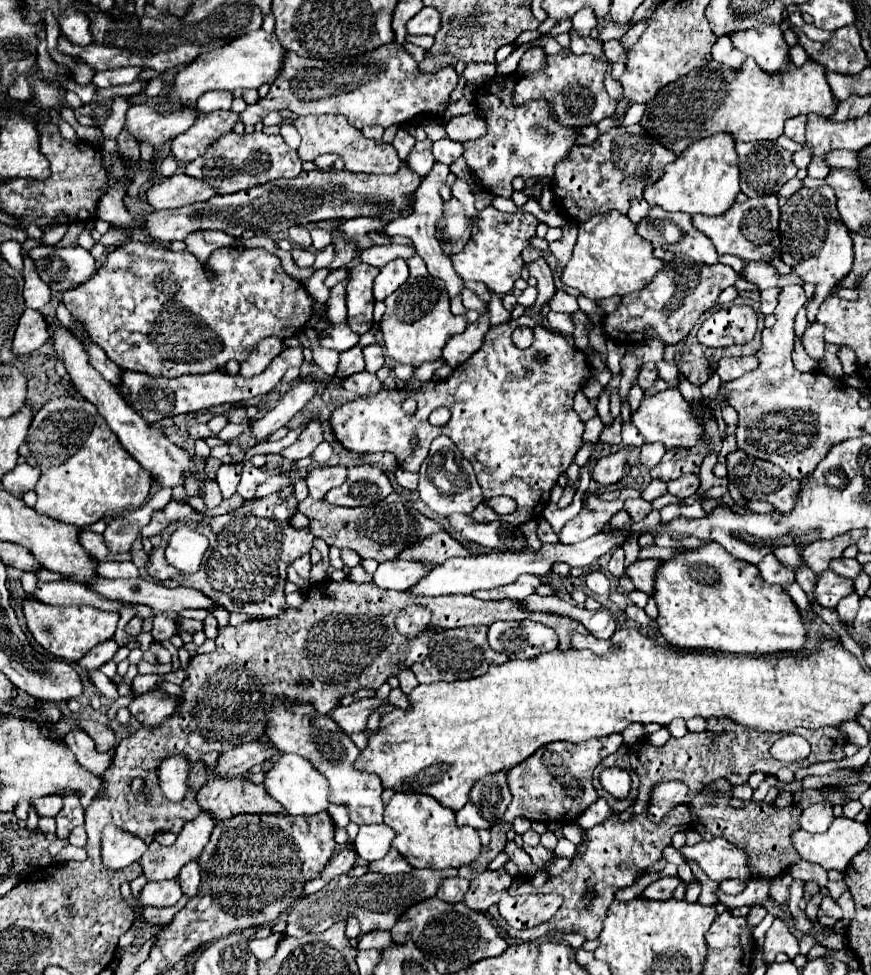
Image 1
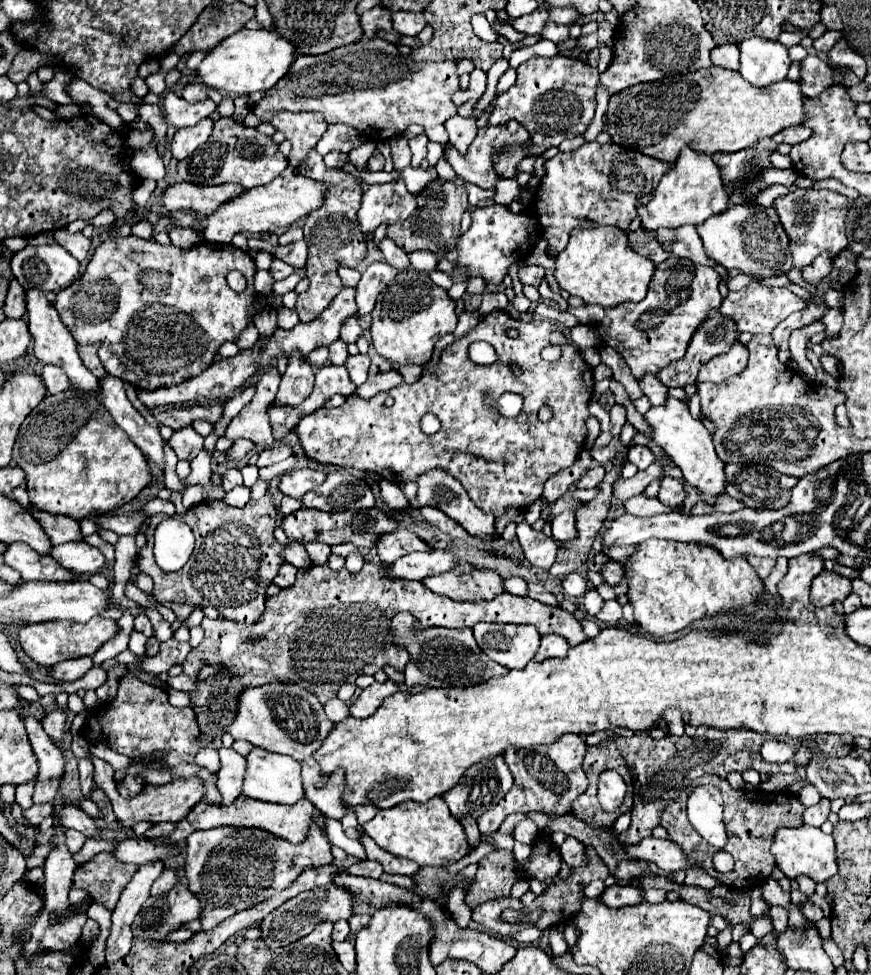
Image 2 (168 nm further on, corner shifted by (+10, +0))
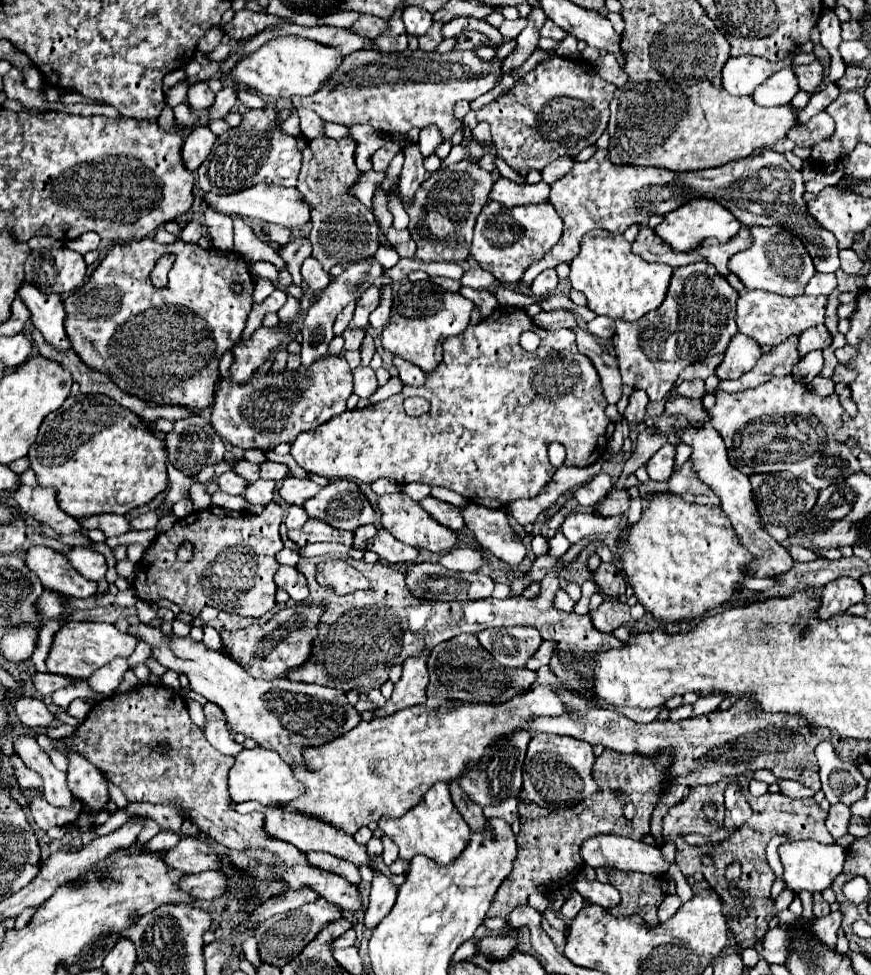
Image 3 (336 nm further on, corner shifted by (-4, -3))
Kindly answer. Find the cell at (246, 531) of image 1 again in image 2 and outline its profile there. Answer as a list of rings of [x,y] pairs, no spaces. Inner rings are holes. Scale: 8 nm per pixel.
[[[269,498],[259,502],[249,500],[243,508],[227,506],[225,502],[205,500],[191,506],[183,516],[175,514],[189,524],[195,534],[195,550],[185,568],[179,572],[163,572],[153,560],[153,526],[151,524],[147,536],[147,546],[139,550],[137,566],[145,570],[147,576],[153,578],[155,590],[153,596],[157,602],[179,602],[179,604],[195,604],[195,606],[213,606],[221,612],[223,618],[253,624],[265,610],[265,590],[273,582],[283,564],[279,556],[285,548],[273,536],[277,510]]]

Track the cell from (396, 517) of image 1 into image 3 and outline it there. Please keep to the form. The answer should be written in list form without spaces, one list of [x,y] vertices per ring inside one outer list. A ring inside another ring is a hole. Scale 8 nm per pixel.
[[[309,519],[301,529],[289,531],[289,539],[295,541],[299,547],[305,547],[313,541],[335,541],[353,545],[353,531],[341,531],[331,527],[329,523],[319,523],[319,519]]]

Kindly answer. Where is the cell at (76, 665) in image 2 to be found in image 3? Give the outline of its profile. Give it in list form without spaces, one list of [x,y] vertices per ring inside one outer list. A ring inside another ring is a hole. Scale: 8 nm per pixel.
[[[35,673],[35,675],[33,675],[35,689],[37,689],[41,695],[51,695],[51,693],[57,691],[57,689],[69,687],[73,681],[75,681],[75,679],[73,679],[73,677],[67,677],[67,675],[53,675],[53,673]]]

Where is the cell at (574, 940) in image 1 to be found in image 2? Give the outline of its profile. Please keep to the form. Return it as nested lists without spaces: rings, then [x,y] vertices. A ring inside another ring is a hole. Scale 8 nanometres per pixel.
[[[525,927],[513,939],[523,944],[530,944],[541,937],[542,931],[537,927]]]

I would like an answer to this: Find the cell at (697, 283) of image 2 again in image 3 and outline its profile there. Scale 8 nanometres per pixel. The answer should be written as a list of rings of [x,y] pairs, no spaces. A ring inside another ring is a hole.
[[[705,261],[675,269],[671,283],[669,283],[667,297],[655,311],[651,311],[649,315],[645,315],[633,323],[623,321],[623,319],[615,321],[617,331],[613,335],[613,345],[617,347],[615,353],[617,353],[623,383],[633,387],[633,389],[647,391],[651,401],[661,401],[673,389],[673,383],[677,381],[679,373],[687,365],[691,365],[699,359],[707,359],[711,355],[723,353],[727,349],[731,337],[737,333],[737,325],[735,325],[735,301],[737,301],[737,297],[739,295],[727,283],[727,279],[723,275],[719,275],[715,271],[715,267],[711,267]]]

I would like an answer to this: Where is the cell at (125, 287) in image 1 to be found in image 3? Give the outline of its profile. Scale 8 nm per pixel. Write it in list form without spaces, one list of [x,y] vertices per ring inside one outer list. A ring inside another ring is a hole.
[[[153,239],[129,241],[121,245],[117,243],[93,271],[91,279],[65,299],[67,335],[83,363],[109,375],[123,391],[143,401],[155,401],[159,405],[183,405],[191,411],[201,411],[213,403],[221,355],[227,349],[235,347],[245,329],[247,317],[253,307],[253,289],[255,283],[249,273],[249,261],[235,251],[221,251],[215,247],[205,249],[197,243],[189,245],[183,241],[175,241],[173,245],[159,245]],[[163,253],[175,253],[177,259],[173,263],[173,269],[169,271],[167,287],[157,289],[151,283],[149,273]],[[233,285],[241,285],[243,291],[235,293]],[[105,319],[113,321],[113,331],[117,331],[119,327],[129,329],[125,333],[127,339],[117,341],[119,345],[115,343],[105,347],[105,343],[99,341],[99,323]]]

